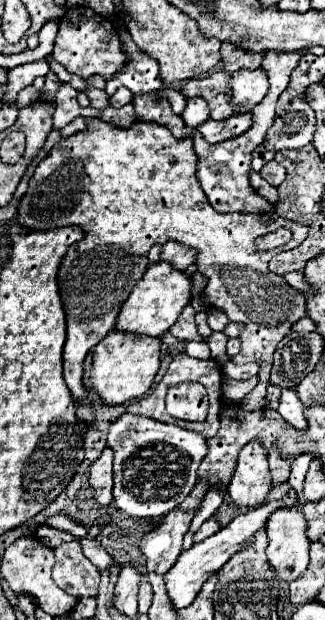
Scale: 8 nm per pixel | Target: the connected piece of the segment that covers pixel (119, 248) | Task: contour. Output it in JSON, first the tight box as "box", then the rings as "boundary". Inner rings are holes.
{"box":[16,118,308,424],"boundary":[[[100,118],[86,120],[88,130],[78,132],[70,138],[60,140],[50,154],[36,166],[34,176],[30,178],[28,192],[20,200],[16,222],[28,230],[50,230],[60,226],[80,226],[84,230],[84,238],[80,242],[74,242],[66,256],[60,262],[58,270],[58,288],[60,298],[66,314],[66,326],[68,336],[64,344],[64,380],[72,392],[72,396],[78,400],[76,416],[84,424],[94,420],[94,414],[90,406],[86,406],[86,394],[82,386],[82,364],[86,354],[110,332],[114,330],[116,316],[120,312],[120,306],[130,296],[136,282],[144,276],[144,270],[148,270],[148,250],[154,244],[164,244],[168,240],[182,242],[184,246],[190,246],[198,252],[196,256],[196,268],[200,274],[206,276],[208,284],[204,288],[204,296],[212,308],[222,310],[232,322],[244,322],[246,330],[240,334],[242,348],[236,356],[230,358],[230,362],[246,364],[246,362],[260,362],[262,370],[258,372],[260,382],[256,388],[244,396],[242,408],[252,412],[264,408],[264,396],[266,396],[266,382],[270,378],[272,368],[272,354],[276,350],[276,344],[288,334],[290,326],[306,316],[304,310],[304,296],[288,286],[282,276],[268,270],[268,262],[284,250],[292,250],[304,242],[308,236],[308,226],[284,220],[284,218],[268,218],[266,214],[252,214],[252,212],[234,212],[234,214],[220,214],[216,212],[204,190],[200,188],[200,182],[196,178],[196,164],[198,156],[194,152],[194,140],[192,138],[174,138],[172,132],[156,122],[142,122],[136,120],[130,128],[120,128],[110,122],[104,122]],[[276,228],[290,228],[292,240],[280,248],[258,252],[254,248],[254,238],[274,232]]]}

